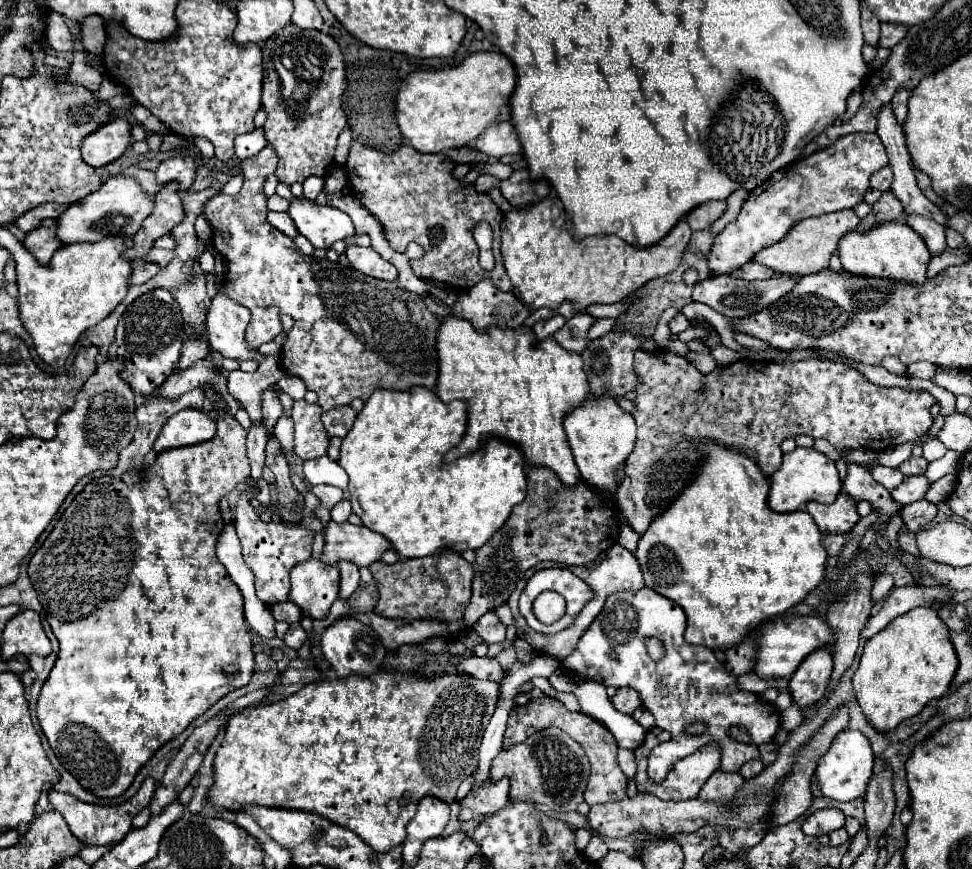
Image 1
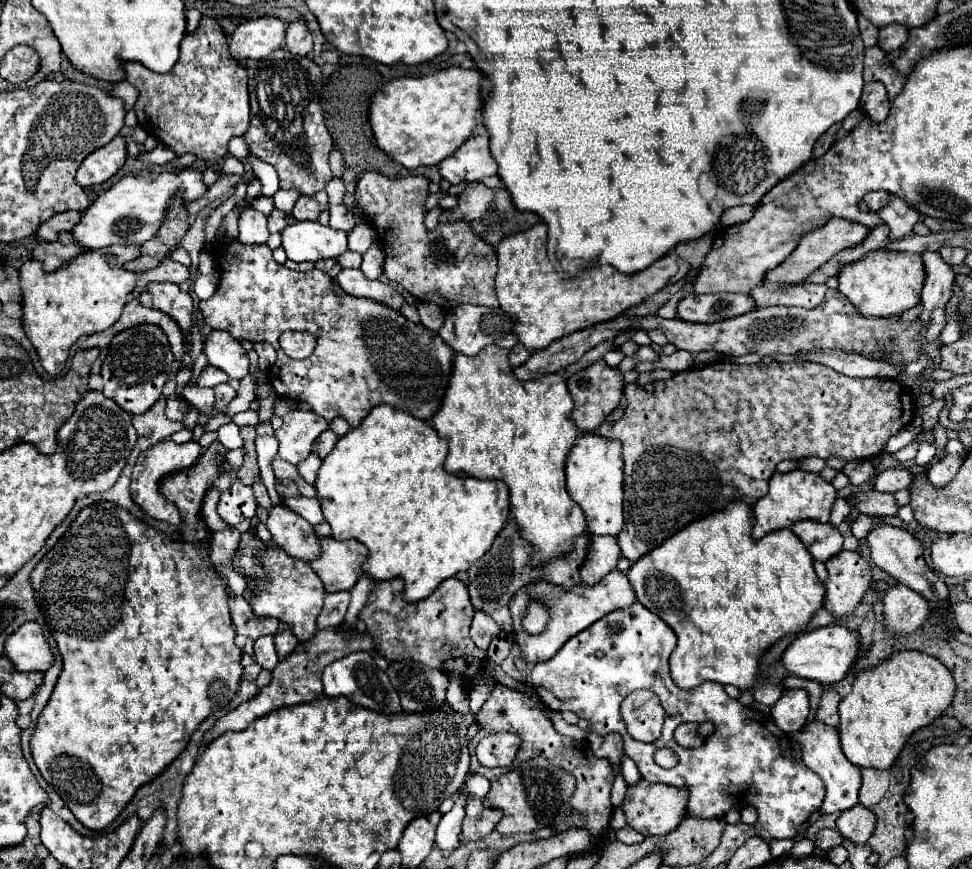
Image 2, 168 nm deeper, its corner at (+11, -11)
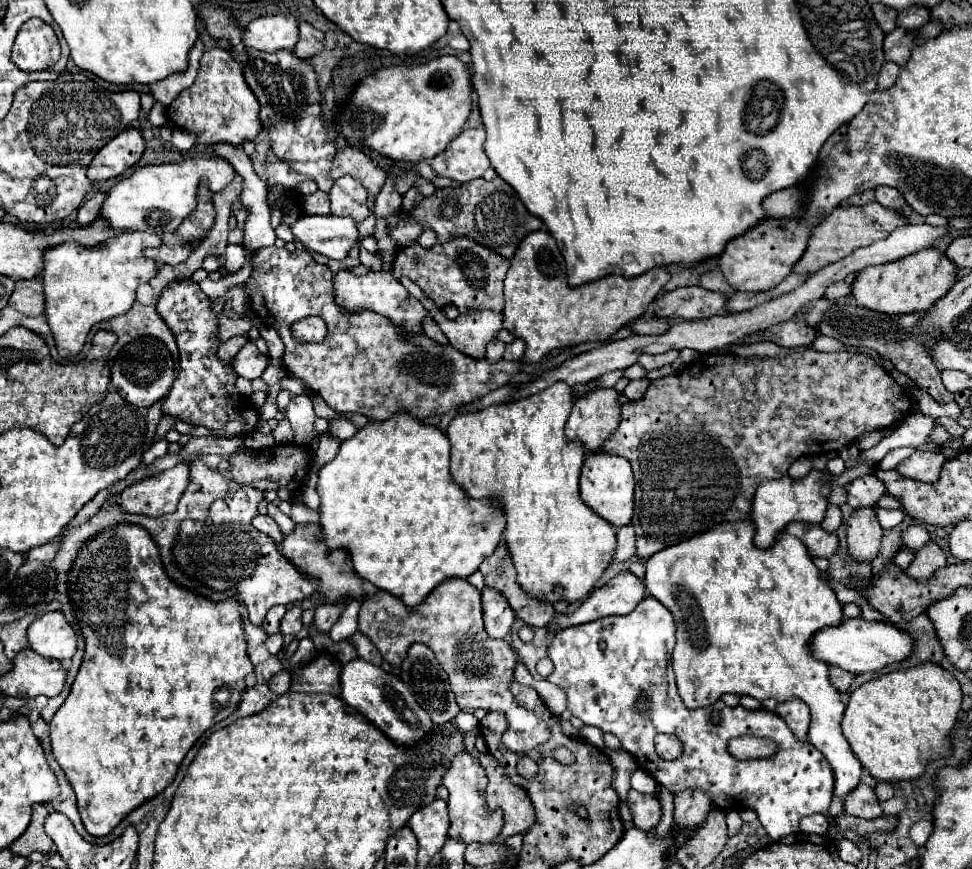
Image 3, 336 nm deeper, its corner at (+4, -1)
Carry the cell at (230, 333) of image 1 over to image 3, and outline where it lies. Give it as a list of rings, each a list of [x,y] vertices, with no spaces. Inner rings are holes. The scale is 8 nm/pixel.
[[[248,341],[240,351],[238,355],[234,357],[232,361],[232,367],[234,371],[240,375],[240,377],[246,377],[246,379],[260,379],[264,369],[268,367],[268,357],[260,357],[260,351],[258,347]]]

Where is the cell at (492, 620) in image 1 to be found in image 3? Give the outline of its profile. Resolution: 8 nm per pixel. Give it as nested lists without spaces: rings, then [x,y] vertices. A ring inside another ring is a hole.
[[[490,587],[482,589],[482,613],[488,635],[494,639],[506,639],[514,623],[514,611],[508,607],[508,601],[500,595],[500,591]]]

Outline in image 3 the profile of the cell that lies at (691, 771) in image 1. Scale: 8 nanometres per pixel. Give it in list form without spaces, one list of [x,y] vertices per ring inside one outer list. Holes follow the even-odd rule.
[[[630,789],[628,793],[628,807],[632,811],[632,821],[638,829],[642,831],[652,831],[658,823],[660,823],[660,815],[662,815],[662,809],[660,809],[660,801],[652,795],[642,795],[634,789]]]

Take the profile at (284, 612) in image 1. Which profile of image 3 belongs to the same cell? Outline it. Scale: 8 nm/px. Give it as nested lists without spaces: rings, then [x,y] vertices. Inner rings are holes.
[[[282,605],[272,607],[272,609],[268,611],[268,615],[266,615],[266,619],[264,619],[262,629],[264,629],[268,635],[270,635],[270,633],[278,633],[278,625],[280,625],[284,613],[286,613],[286,607],[282,607]]]

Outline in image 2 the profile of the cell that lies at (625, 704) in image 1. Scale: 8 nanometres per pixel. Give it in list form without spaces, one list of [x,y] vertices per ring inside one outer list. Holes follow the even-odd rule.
[[[591,731],[587,741],[589,741],[589,745],[597,757],[605,757],[611,761],[613,767],[619,767],[619,761],[623,755],[623,741],[621,741],[619,733],[609,733],[609,735],[601,737],[601,735]]]

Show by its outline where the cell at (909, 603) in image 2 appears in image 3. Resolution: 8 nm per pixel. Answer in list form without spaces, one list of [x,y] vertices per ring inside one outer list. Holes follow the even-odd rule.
[[[928,541],[918,553],[916,553],[916,557],[914,557],[914,561],[910,563],[910,567],[906,569],[906,573],[912,577],[912,579],[922,579],[922,581],[926,581],[926,579],[930,579],[930,575],[936,571],[936,569],[940,569],[940,567],[944,567],[946,565],[946,553],[940,549],[940,545],[936,543],[936,541]]]

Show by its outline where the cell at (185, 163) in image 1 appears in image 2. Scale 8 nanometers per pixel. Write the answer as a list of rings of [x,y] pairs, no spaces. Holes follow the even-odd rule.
[[[184,168],[175,172],[163,172],[152,181],[145,179],[137,179],[137,177],[123,177],[121,181],[117,181],[111,189],[103,191],[93,205],[83,213],[81,221],[73,227],[71,235],[73,241],[85,249],[99,249],[99,247],[109,247],[109,245],[141,245],[147,239],[151,239],[161,221],[163,221],[163,211],[167,209],[169,199],[173,197],[175,191],[183,191],[183,199],[185,201],[193,201],[199,199],[201,195],[205,195],[207,187],[201,181],[201,173],[198,170]],[[179,173],[179,174],[175,174]],[[161,197],[165,199],[163,209],[161,209]]]

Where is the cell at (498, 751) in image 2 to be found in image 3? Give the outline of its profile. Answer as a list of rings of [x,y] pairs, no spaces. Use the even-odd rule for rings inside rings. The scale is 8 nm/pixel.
[[[448,579],[444,583],[440,583],[422,603],[420,607],[408,609],[398,597],[386,593],[386,591],[378,591],[374,597],[368,597],[362,603],[360,609],[360,617],[358,617],[358,625],[360,631],[378,647],[380,655],[384,657],[384,661],[388,661],[392,667],[400,667],[402,661],[408,655],[410,645],[414,643],[422,643],[426,647],[430,647],[438,659],[438,663],[442,665],[442,669],[448,675],[448,681],[452,685],[452,691],[456,695],[456,703],[462,711],[474,713],[476,709],[484,709],[484,711],[504,711],[510,719],[510,729],[504,735],[504,743],[516,751],[516,753],[528,753],[534,747],[538,747],[540,743],[548,741],[550,731],[548,725],[532,711],[520,707],[510,691],[510,683],[514,681],[514,667],[518,663],[518,655],[516,651],[512,651],[512,647],[506,641],[500,639],[492,639],[488,637],[488,633],[484,631],[484,623],[482,623],[482,607],[480,607],[480,591],[476,587],[472,587],[466,579]],[[384,609],[388,613],[388,621],[386,623],[378,623],[376,621],[376,611]]]

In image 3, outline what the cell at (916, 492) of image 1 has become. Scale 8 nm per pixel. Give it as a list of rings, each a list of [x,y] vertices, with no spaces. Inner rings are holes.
[[[862,475],[848,485],[846,489],[846,503],[852,505],[852,509],[862,509],[862,507],[876,507],[876,501],[884,495],[884,483],[876,479],[874,475]]]

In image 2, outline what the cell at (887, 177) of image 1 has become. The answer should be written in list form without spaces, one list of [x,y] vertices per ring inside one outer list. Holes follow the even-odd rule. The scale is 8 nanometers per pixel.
[[[869,191],[869,193],[863,197],[863,201],[867,203],[867,207],[869,207],[871,211],[881,209],[881,207],[887,203],[887,199],[889,199],[889,193],[885,193],[885,191]]]

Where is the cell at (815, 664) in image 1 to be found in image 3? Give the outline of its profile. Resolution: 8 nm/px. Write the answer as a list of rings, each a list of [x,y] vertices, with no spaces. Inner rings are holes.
[[[792,699],[786,703],[780,703],[776,707],[776,713],[786,721],[786,725],[794,731],[794,735],[800,741],[808,741],[808,725],[810,725],[810,709],[804,701]]]

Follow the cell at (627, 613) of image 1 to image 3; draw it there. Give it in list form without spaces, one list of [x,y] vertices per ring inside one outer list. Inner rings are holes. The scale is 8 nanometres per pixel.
[[[648,595],[630,615],[604,617],[592,623],[562,629],[548,649],[548,657],[554,663],[554,671],[548,677],[548,681],[564,689],[564,693],[568,695],[568,709],[574,717],[578,717],[584,725],[594,725],[602,729],[604,733],[616,735],[622,741],[624,751],[628,751],[636,759],[638,767],[648,771],[648,775],[652,775],[670,793],[678,793],[684,789],[702,789],[712,797],[714,807],[722,811],[754,809],[758,813],[762,827],[774,841],[796,833],[802,817],[808,817],[814,813],[826,815],[832,801],[832,789],[834,789],[832,767],[816,747],[812,747],[810,743],[800,743],[794,737],[794,733],[788,729],[784,719],[764,709],[748,711],[744,707],[728,707],[724,705],[724,701],[718,701],[712,707],[704,707],[698,711],[690,711],[684,707],[678,695],[676,679],[672,671],[672,649],[676,643],[674,633],[676,633],[676,625],[674,625],[672,613],[658,599],[652,599],[652,595]],[[640,697],[648,701],[646,713],[638,709]],[[714,713],[720,717],[718,723],[710,723]],[[658,733],[676,735],[684,747],[682,757],[678,757],[676,761],[660,759],[654,751],[654,737]],[[740,735],[772,739],[778,743],[778,753],[770,759],[738,761],[728,753],[726,745],[730,739]]]

